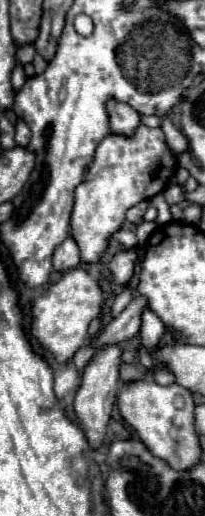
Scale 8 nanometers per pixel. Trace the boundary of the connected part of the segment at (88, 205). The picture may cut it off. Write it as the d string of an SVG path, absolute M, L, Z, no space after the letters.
M139 124L135 128L135 132L129 136L115 134L115 132L107 134L103 138L103 142L97 146L95 158L93 158L83 182L75 188L75 206L73 206L73 214L71 214L71 236L79 244L81 260L97 262L101 258L101 254L107 250L109 236L113 232L117 232L121 228L121 224L125 222L125 212L131 206L135 206L143 200L151 200L155 194L163 192L165 186L169 184L169 178L173 178L175 168L177 168L177 158L175 158L173 150L169 148L161 128L151 128L151 126Z

